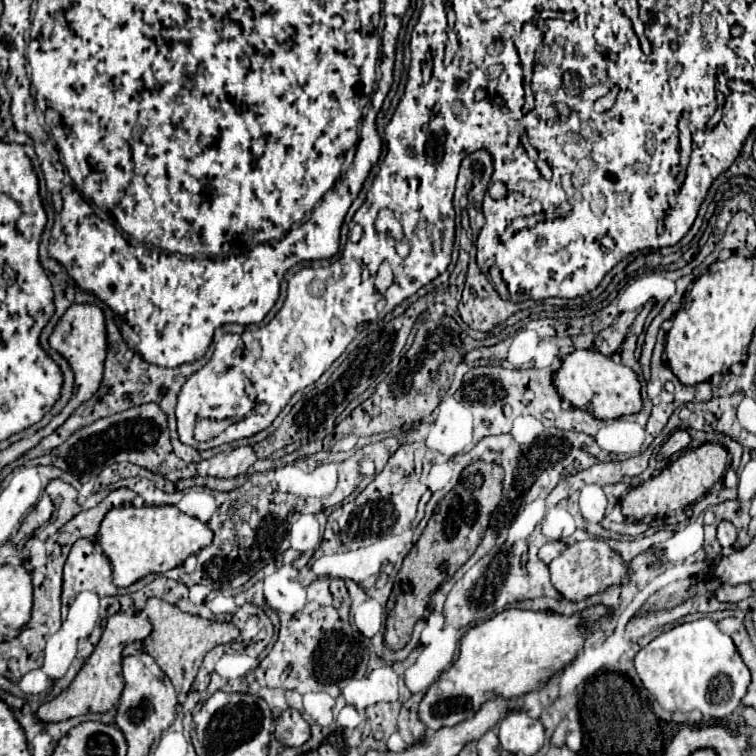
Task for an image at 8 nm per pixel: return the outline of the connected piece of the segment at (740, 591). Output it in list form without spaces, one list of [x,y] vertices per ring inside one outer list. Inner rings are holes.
[[[722,584],[722,586],[716,590],[716,596],[718,596],[720,602],[740,602],[740,600],[748,598],[750,594],[752,594],[750,584],[738,584],[738,586]]]

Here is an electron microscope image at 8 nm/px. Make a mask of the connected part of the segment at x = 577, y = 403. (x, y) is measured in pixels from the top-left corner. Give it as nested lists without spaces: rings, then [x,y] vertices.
[[[574,350],[562,360],[558,372],[554,372],[554,386],[558,394],[574,408],[586,410],[596,420],[614,420],[626,414],[636,414],[642,408],[640,382],[632,368],[614,364],[612,358],[596,350]]]

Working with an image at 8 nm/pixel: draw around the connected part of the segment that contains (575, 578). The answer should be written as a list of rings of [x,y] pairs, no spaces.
[[[590,538],[576,542],[566,548],[564,554],[560,554],[556,560],[548,564],[550,574],[552,574],[552,584],[554,588],[568,600],[584,600],[590,594],[596,594],[612,584],[626,584],[628,582],[628,568],[622,562],[622,558],[610,550],[610,546],[600,540],[600,538]]]

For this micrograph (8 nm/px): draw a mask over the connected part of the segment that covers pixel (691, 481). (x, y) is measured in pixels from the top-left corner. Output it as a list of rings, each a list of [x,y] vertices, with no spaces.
[[[708,442],[698,446],[692,452],[682,454],[674,462],[670,462],[656,478],[650,478],[638,488],[632,488],[626,498],[620,502],[622,514],[632,520],[642,520],[646,516],[667,516],[674,514],[676,510],[682,510],[686,506],[692,506],[698,502],[722,476],[722,472],[728,466],[728,452],[718,442]]]

